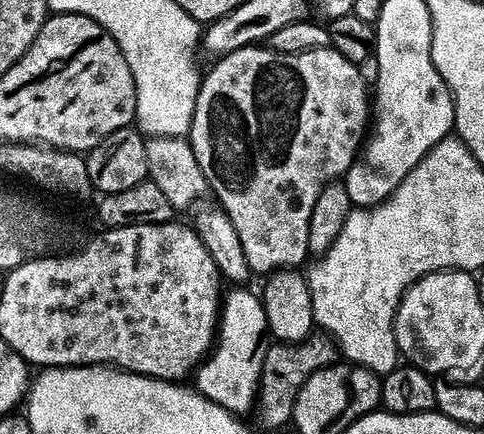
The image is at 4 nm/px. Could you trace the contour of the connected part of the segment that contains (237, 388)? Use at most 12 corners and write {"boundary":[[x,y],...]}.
{"boundary":[[224,298],[219,336],[196,392],[252,414],[267,338],[264,300]]}

